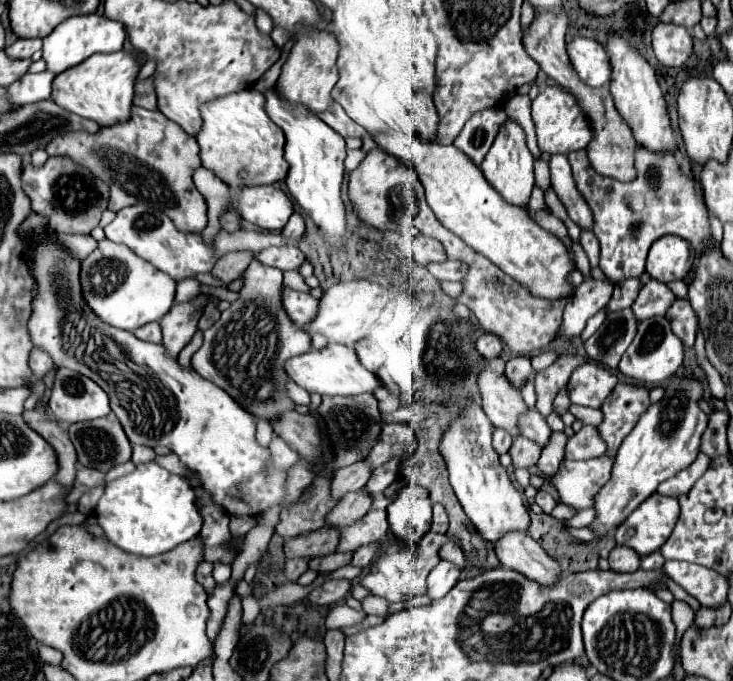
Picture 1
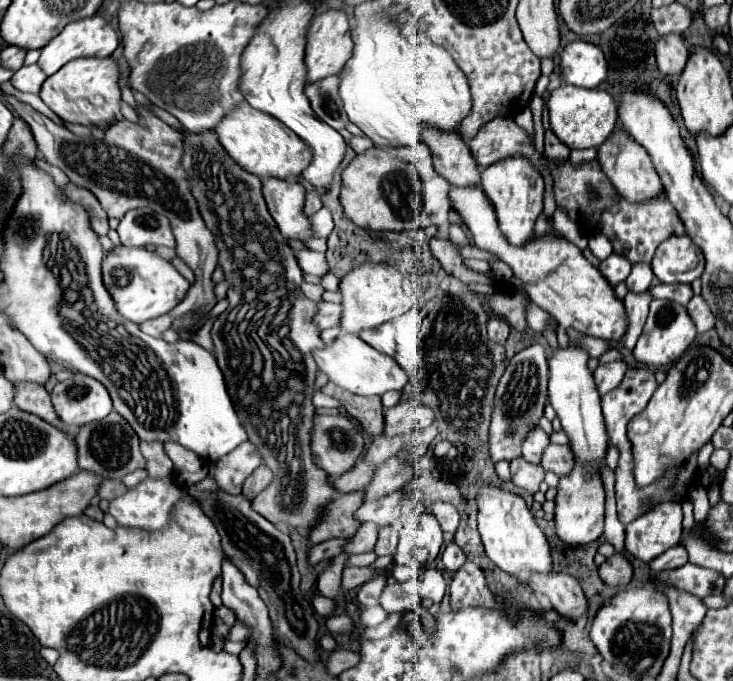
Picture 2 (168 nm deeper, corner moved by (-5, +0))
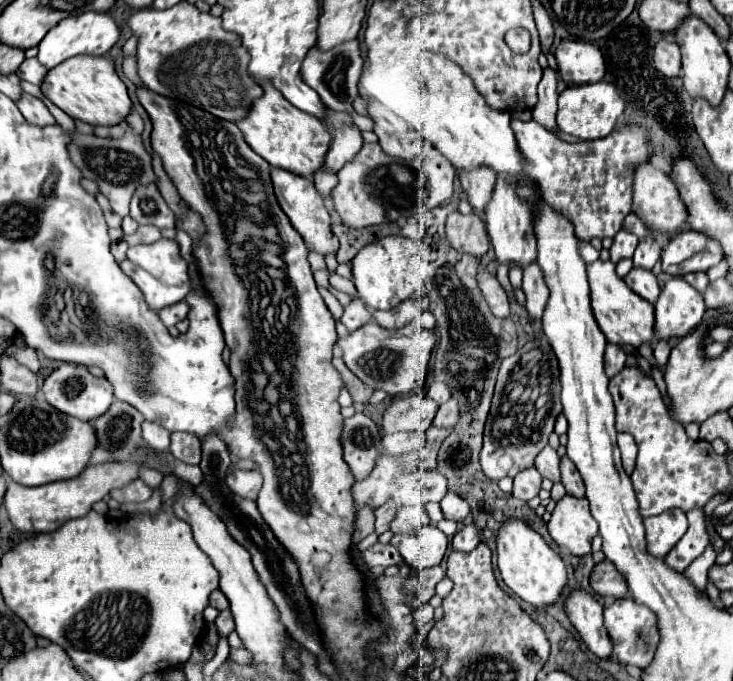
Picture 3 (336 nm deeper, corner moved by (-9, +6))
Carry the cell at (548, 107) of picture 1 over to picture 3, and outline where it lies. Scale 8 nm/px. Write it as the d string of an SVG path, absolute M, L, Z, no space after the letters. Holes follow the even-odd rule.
M598 81L592 85L568 87L558 97L558 115L556 123L564 133L570 133L578 139L600 139L612 133L618 123L618 117L624 111L624 99L618 95L616 87L606 81Z

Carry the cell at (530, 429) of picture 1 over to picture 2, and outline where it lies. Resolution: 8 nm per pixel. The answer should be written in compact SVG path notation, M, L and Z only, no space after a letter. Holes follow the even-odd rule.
M550 443L542 455L542 467L548 471L554 471L556 475L568 475L572 469L572 455L568 445L556 445Z

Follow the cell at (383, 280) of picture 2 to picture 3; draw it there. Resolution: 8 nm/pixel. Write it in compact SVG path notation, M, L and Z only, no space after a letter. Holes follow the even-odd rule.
M388 235L380 241L374 241L366 245L354 259L352 259L352 279L356 285L358 299L366 303L370 311L374 309L392 309L394 305L402 303L404 299L410 299L414 293L418 293L424 287L424 257L428 257L430 245L422 241L412 241L408 237L400 235Z

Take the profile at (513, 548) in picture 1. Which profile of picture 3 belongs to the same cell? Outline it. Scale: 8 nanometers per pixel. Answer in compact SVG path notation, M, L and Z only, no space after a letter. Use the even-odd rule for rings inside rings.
M584 589L572 591L566 601L566 613L580 633L580 639L586 647L600 659L612 657L612 641L602 623L602 605Z

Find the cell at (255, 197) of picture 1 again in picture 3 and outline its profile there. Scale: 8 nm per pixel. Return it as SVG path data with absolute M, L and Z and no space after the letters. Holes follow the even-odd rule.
M272 169L272 185L276 199L282 207L282 211L288 215L294 229L302 235L308 247L312 247L320 255L336 253L338 251L338 239L334 237L330 229L330 213L324 205L324 199L318 195L314 181L308 177L298 177L296 173L286 173L286 169Z

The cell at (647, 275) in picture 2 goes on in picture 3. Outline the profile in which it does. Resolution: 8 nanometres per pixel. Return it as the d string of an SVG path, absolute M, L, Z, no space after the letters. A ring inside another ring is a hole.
M646 237L638 243L636 251L634 251L634 265L636 267L644 267L644 269L652 269L656 265L656 261L660 259L660 253L662 253L662 243L652 239L652 237Z

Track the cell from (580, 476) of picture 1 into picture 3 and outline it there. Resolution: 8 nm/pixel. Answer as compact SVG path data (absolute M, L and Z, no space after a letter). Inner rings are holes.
M566 495L552 511L548 533L552 541L570 555L588 555L592 551L592 537L598 535L598 523L590 515L588 501Z

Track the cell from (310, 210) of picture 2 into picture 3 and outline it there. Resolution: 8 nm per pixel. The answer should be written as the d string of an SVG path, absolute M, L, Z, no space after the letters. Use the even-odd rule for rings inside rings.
M346 123L342 127L336 129L336 137L332 141L332 147L326 155L326 167L332 171L342 169L342 165L350 159L354 159L354 155L362 149L362 133L354 123Z

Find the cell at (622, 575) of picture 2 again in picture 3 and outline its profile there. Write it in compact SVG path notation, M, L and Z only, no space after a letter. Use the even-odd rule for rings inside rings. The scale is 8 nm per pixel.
M602 561L594 565L594 571L590 573L590 587L602 595L602 597L614 597L622 599L628 593L628 585L622 575L618 575L616 567L610 561Z

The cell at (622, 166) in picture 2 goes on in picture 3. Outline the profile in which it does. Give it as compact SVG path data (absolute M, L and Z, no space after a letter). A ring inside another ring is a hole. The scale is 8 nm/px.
M642 165L636 171L636 179L634 179L634 203L632 203L632 211L646 223L646 227L660 239L672 239L676 235L676 231L680 229L680 225L686 223L686 205L680 199L680 193L676 189L676 185L660 171L654 169L652 165Z

